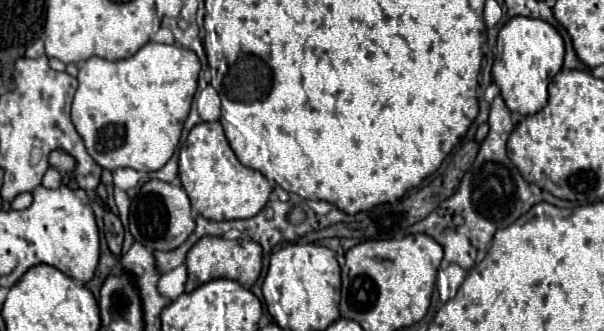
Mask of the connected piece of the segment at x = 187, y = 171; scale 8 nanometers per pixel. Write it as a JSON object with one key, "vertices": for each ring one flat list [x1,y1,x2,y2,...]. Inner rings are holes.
{"vertices":[[200,122,190,130,186,144,180,148,178,166,192,208,208,220,252,218,266,206,272,192,272,184,266,176,238,162,220,122]]}

